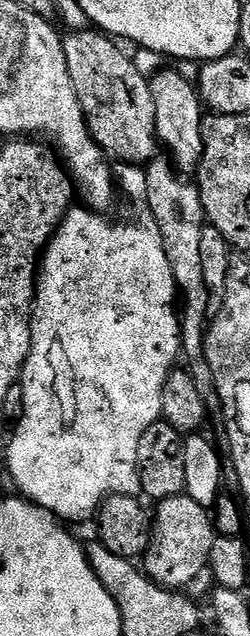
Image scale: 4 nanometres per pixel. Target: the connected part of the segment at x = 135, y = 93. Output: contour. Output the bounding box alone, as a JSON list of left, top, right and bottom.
[63,30,161,165]

